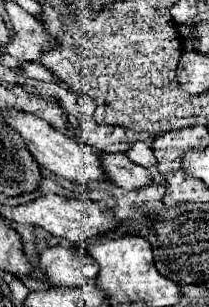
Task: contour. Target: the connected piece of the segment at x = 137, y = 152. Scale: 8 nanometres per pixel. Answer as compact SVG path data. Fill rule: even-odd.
M144 141L134 143L134 145L130 147L130 151L128 151L128 157L130 157L130 161L132 161L132 163L142 165L142 167L146 167L146 169L150 169L150 167L154 167L154 165L156 165L154 151L152 151L152 149L150 149L150 145L148 145L148 143L144 143Z

